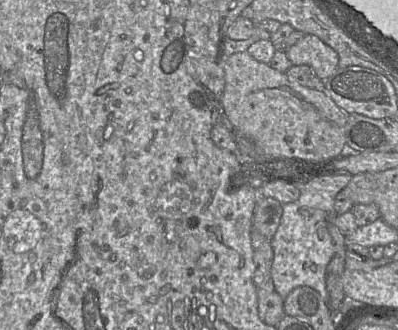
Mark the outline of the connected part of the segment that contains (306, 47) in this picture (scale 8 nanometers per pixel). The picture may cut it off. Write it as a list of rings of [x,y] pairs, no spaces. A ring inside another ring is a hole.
[[[305,34],[285,53],[292,65],[310,67],[322,81],[329,78],[338,68],[338,54],[314,35]]]

